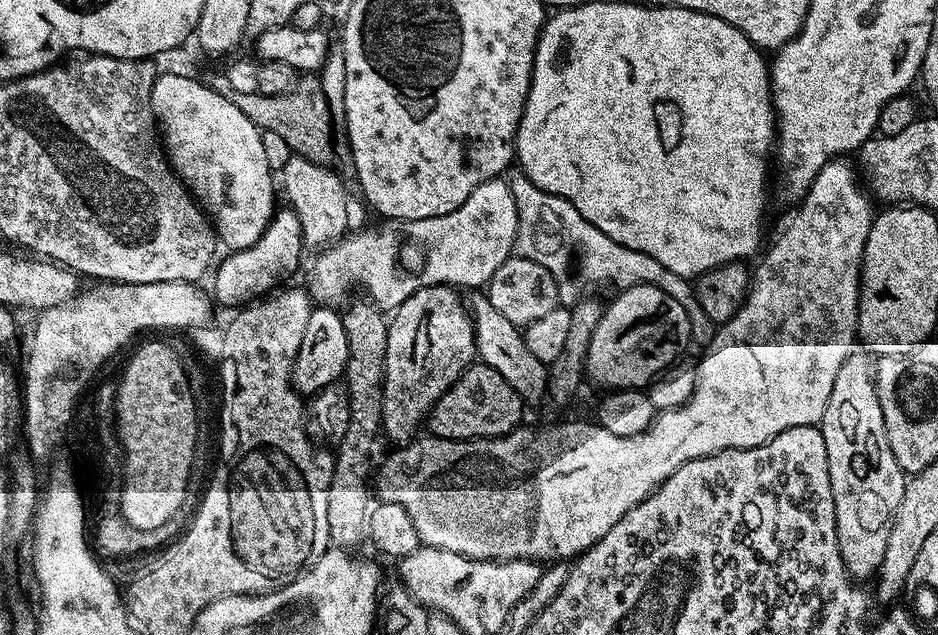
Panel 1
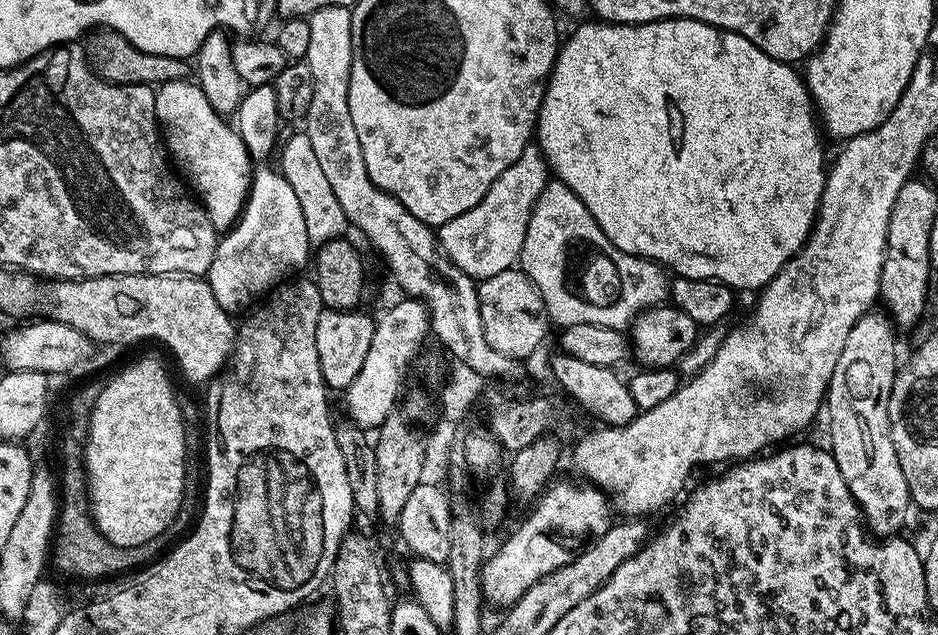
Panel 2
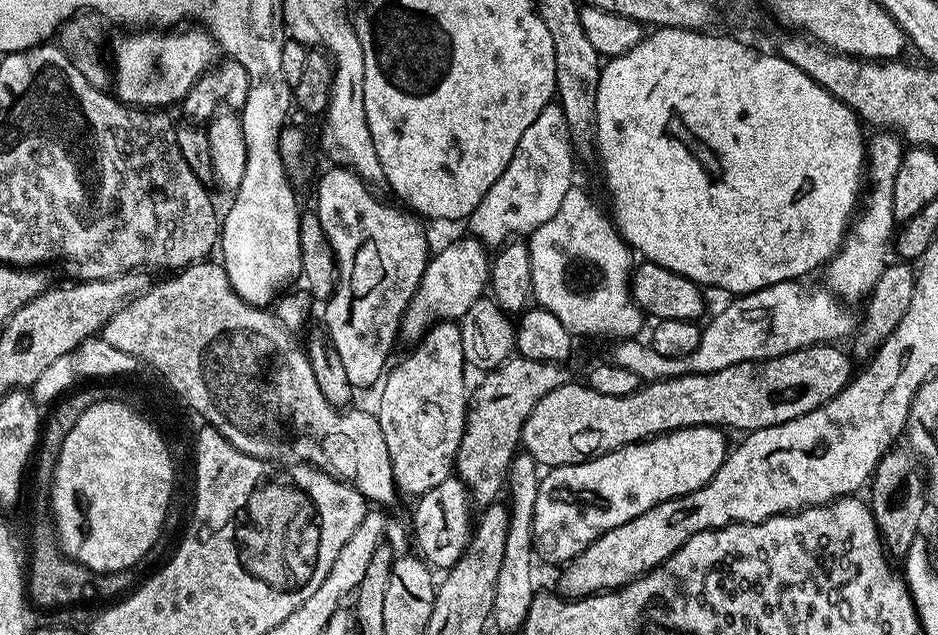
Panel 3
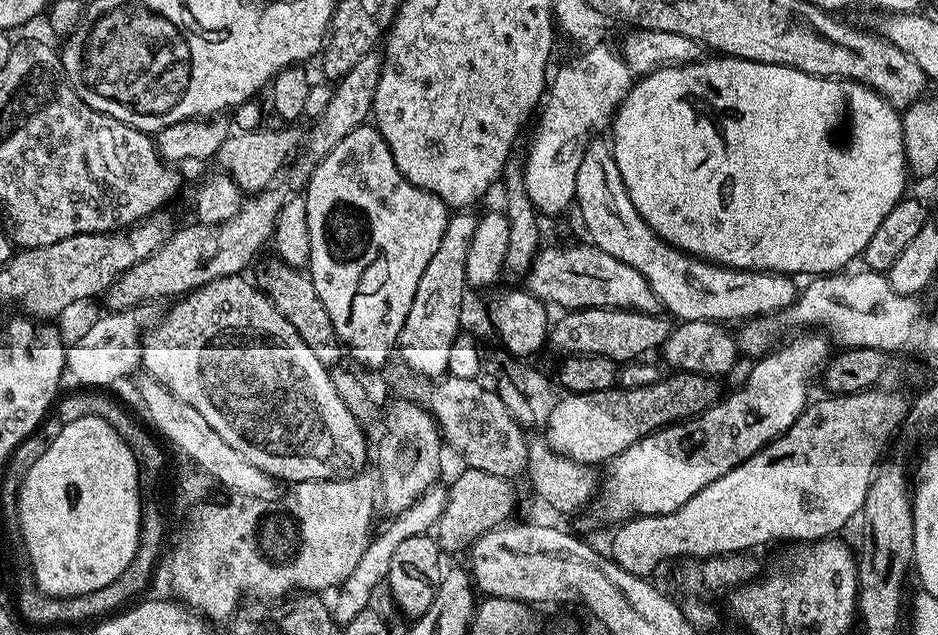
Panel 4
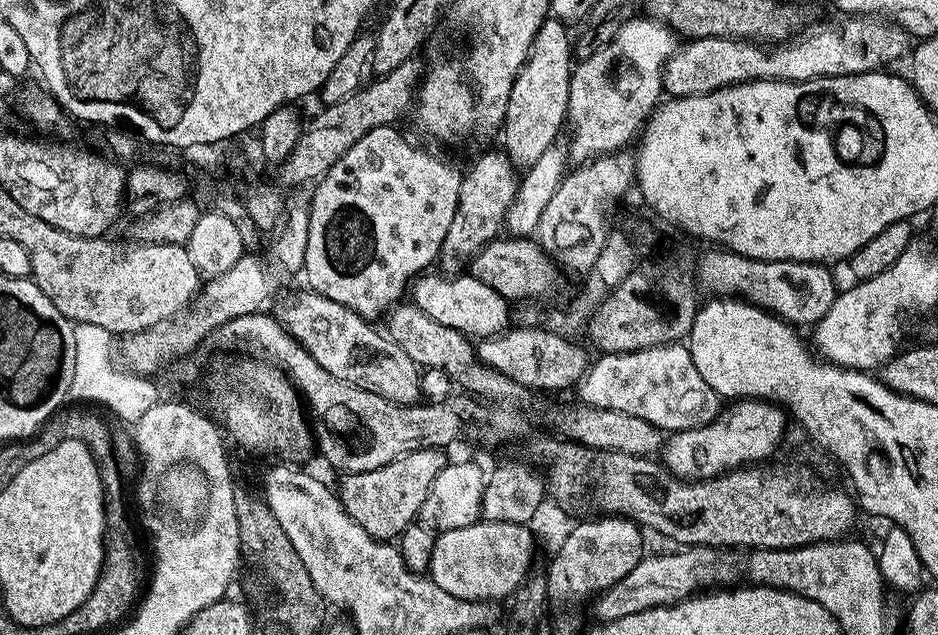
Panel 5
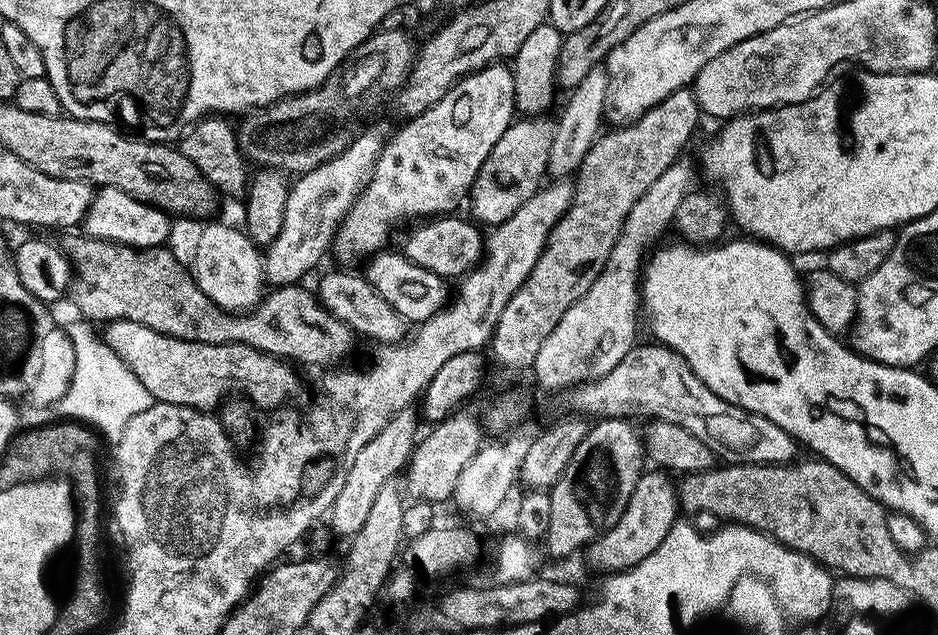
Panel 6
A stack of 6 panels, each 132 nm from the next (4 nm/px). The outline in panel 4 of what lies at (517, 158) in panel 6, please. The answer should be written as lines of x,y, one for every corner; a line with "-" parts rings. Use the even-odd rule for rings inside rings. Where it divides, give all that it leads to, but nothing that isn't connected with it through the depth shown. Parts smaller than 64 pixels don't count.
460,210
455,214
449,215
448,225
446,230
442,234
442,242
438,242
438,250
434,250
434,258
430,258
429,264
426,266
426,270
422,270
422,278
418,282
418,290
414,290
414,302
410,302
410,314
406,314
406,326
402,326
402,334
400,335
400,342
398,345
398,356
401,356
406,363
409,364
411,371
418,376
426,376
429,378
440,378
448,371
448,363
450,362
450,346
454,346
456,337
461,335
462,328
460,328
460,319
464,316
464,288
469,287
468,283
468,251
472,245
472,239
474,238
474,232
476,230
477,217
471,216
471,211

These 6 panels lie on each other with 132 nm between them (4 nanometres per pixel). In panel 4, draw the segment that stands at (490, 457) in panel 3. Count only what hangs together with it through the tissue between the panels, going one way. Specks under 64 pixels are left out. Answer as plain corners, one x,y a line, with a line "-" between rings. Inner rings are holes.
574,308
563,313
550,332
550,344
560,354
605,356
617,362
636,362
647,352
663,349
674,331
671,319
660,314
631,312
625,308

